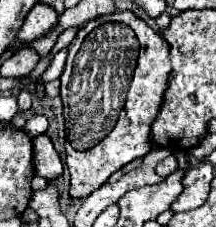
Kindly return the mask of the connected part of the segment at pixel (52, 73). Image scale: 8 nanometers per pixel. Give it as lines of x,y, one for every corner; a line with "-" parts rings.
59,50
55,56
53,56
53,60
51,60
51,64
49,64
49,68
41,74
40,77
31,80
29,78
25,78
23,80
23,85
28,85
32,83
37,83
39,81
42,82
51,82
51,80
57,80
61,74
63,74
63,66
65,66
65,58
67,58
67,50

